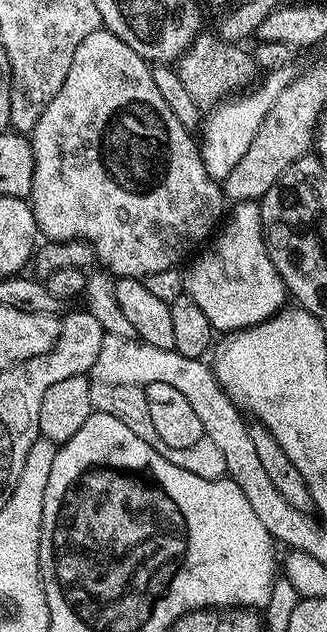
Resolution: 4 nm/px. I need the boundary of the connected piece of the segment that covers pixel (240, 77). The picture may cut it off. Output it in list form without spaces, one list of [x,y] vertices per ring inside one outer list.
[[[208,30],[198,32],[189,49],[175,64],[183,87],[190,92],[191,98],[195,98],[195,102],[203,110],[212,110],[226,98],[244,93],[259,76],[259,69],[253,60],[252,51],[244,52],[241,49],[244,47],[226,42],[212,31],[209,32]]]

